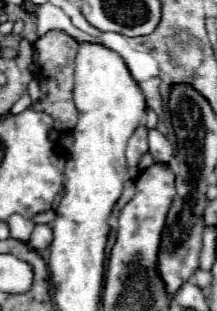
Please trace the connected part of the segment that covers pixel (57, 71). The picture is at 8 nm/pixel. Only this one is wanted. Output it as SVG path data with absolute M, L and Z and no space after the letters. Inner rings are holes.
M49 30L47 34L39 36L33 42L37 50L37 60L39 60L39 88L41 88L41 98L33 102L33 110L47 112L51 118L55 118L55 128L59 132L71 132L77 122L77 110L73 104L73 62L75 54L79 50L79 44L65 32L61 30Z

